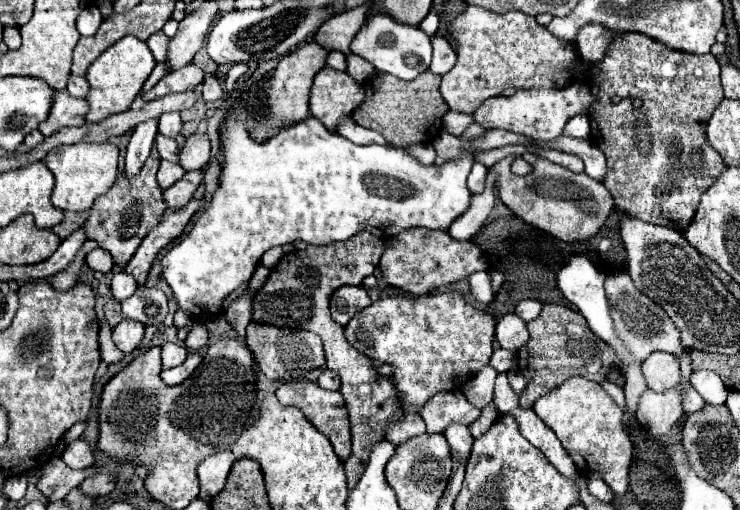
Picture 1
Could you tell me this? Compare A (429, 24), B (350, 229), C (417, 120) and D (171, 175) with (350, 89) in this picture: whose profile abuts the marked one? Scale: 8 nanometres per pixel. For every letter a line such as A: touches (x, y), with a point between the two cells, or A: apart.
A: apart
B: touches (322, 123)
C: touches (362, 101)
D: apart

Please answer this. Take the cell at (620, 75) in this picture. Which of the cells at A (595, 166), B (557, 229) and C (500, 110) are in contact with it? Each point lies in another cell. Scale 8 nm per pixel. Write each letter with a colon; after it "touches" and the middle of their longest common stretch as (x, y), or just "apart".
A: touches (603, 153)
B: touches (609, 193)
C: touches (592, 95)

